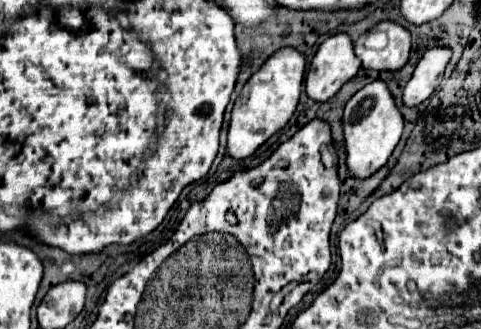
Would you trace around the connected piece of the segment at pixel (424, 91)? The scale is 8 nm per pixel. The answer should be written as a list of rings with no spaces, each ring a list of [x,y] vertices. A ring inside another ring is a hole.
[[[450,48],[426,50],[414,70],[414,76],[410,78],[410,82],[402,92],[402,104],[408,108],[414,108],[422,104],[426,98],[430,98],[432,92],[442,82],[448,60],[450,60]]]

